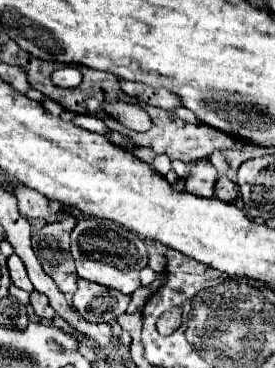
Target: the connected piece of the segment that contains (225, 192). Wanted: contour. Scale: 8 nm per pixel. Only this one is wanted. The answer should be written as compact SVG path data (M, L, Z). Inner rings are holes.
M220 177L214 187L214 197L222 199L222 201L234 201L238 197L238 189L236 189L234 181L228 177Z

